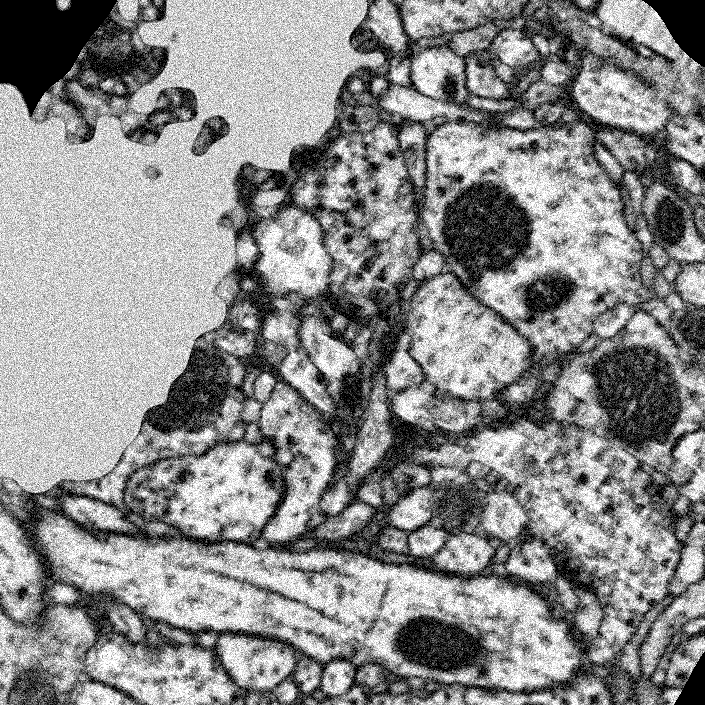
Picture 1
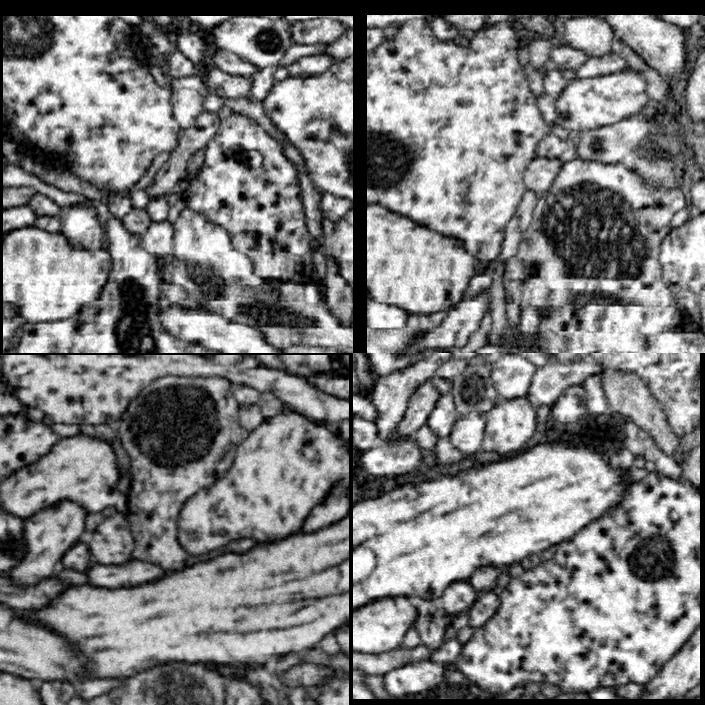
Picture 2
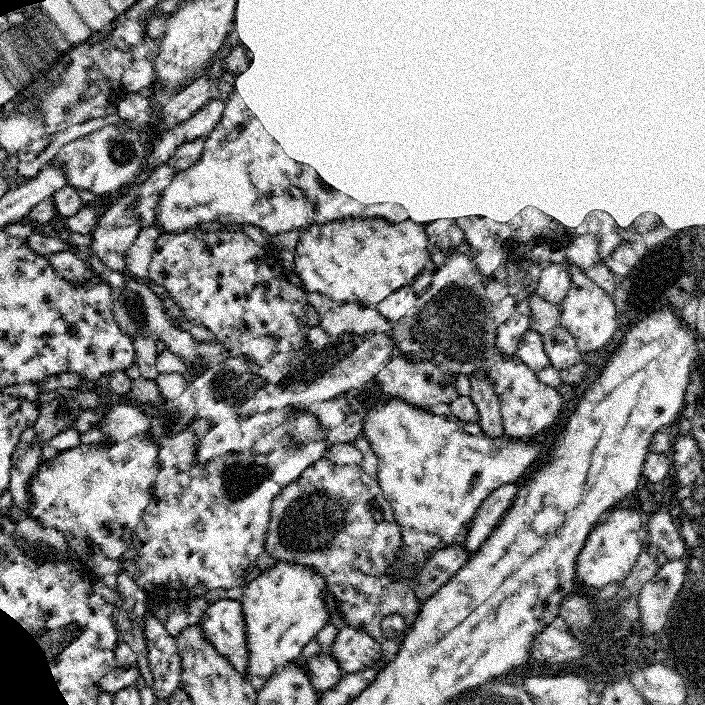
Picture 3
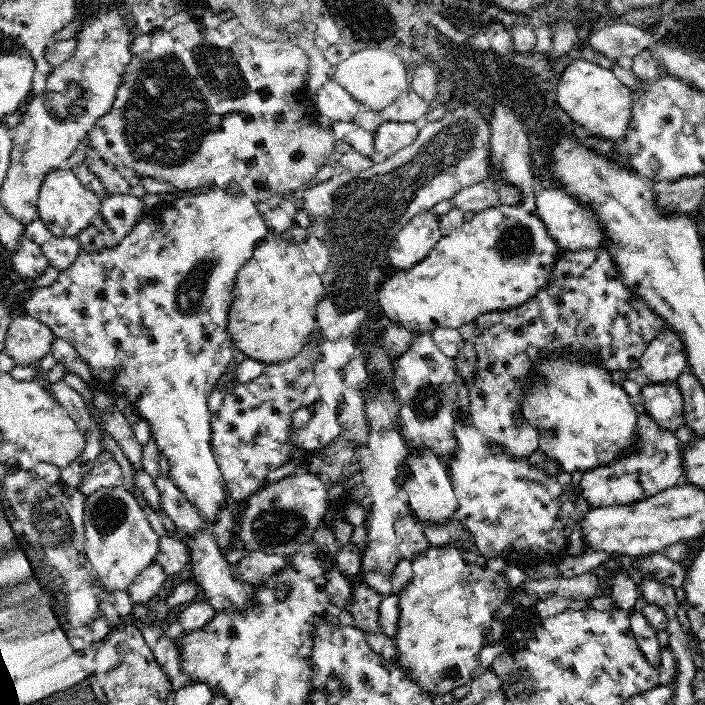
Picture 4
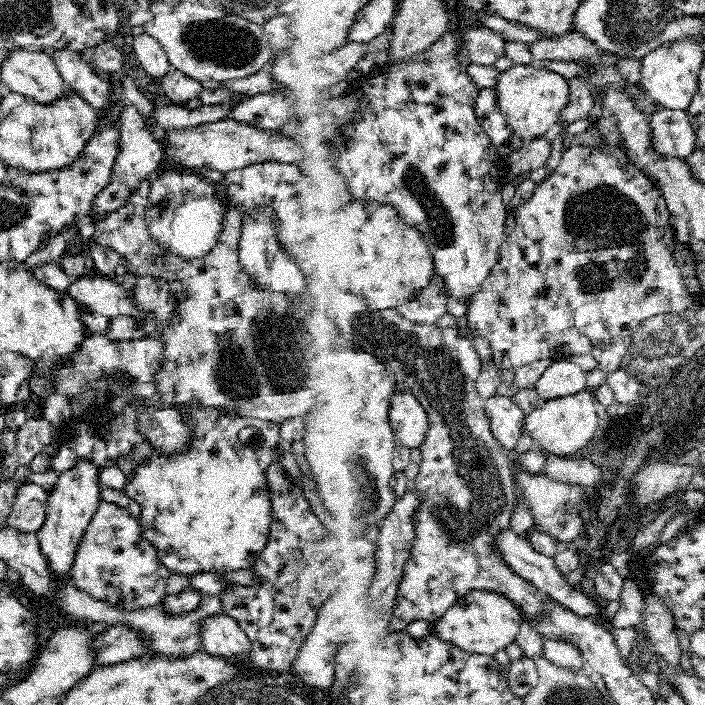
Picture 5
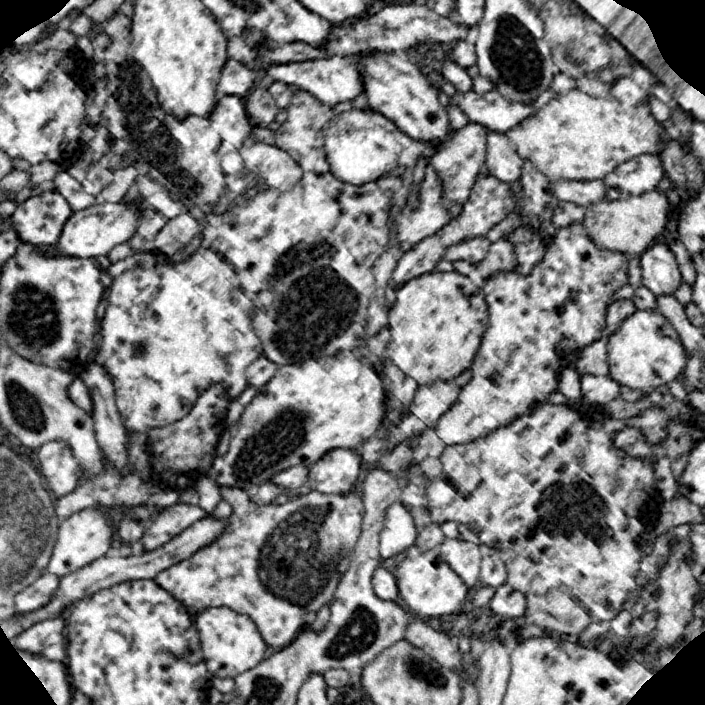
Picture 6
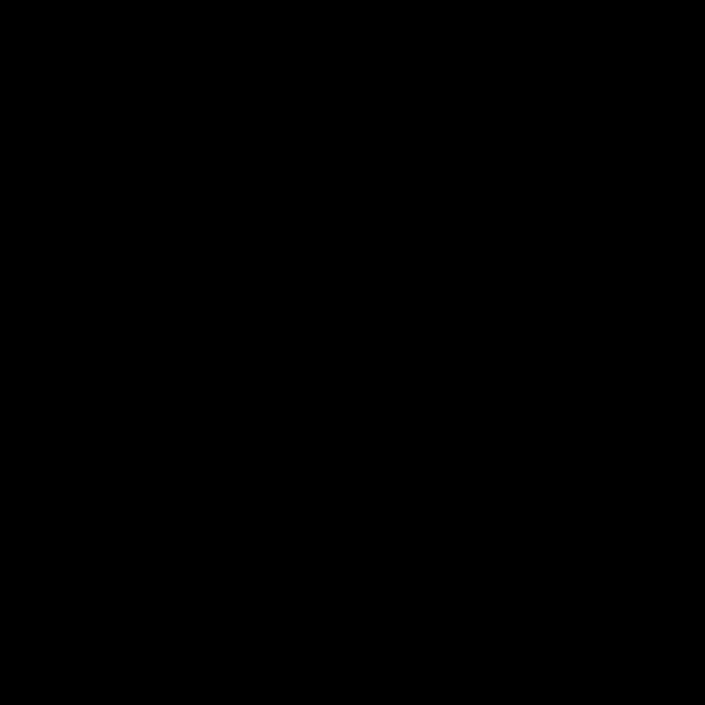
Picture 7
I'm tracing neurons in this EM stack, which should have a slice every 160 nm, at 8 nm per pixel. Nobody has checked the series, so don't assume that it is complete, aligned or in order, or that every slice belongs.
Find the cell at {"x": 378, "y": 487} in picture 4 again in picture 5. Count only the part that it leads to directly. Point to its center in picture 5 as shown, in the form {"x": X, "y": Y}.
{"x": 99, "y": 295}

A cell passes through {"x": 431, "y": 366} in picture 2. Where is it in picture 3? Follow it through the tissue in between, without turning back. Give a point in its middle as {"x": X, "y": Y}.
{"x": 491, "y": 421}

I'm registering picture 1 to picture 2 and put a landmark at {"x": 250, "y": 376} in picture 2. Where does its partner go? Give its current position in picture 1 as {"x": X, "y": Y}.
{"x": 273, "y": 378}

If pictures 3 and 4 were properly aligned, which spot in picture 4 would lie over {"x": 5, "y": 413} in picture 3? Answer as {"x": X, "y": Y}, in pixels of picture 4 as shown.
{"x": 354, "y": 671}

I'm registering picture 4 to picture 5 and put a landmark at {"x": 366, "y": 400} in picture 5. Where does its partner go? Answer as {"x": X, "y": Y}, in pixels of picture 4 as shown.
{"x": 414, "y": 270}

